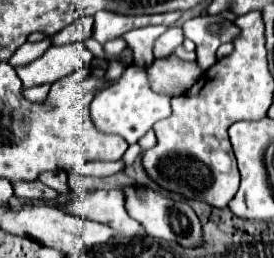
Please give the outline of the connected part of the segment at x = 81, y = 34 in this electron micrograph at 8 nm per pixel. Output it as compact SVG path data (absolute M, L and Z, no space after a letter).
M79 17L75 23L53 35L51 41L53 45L65 45L65 43L87 41L91 35L93 35L93 17Z

